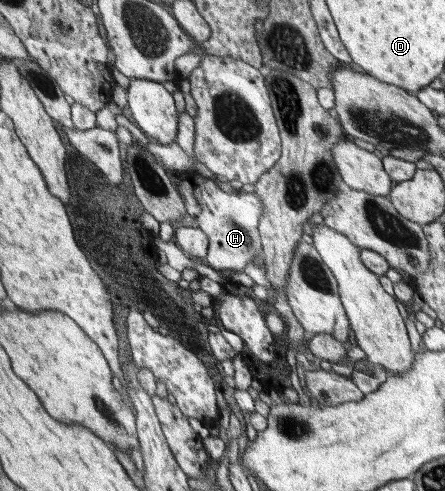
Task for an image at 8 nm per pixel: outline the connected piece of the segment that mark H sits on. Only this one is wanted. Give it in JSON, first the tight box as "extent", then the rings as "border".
{"extent":[179,171,265,273],"border":[[[184,171],[179,176],[180,194],[185,201],[189,215],[196,219],[196,226],[209,236],[211,241],[208,256],[204,262],[223,273],[244,271],[257,256],[264,254],[262,238],[260,238],[260,223],[265,211],[265,204],[254,192],[237,190],[230,193],[222,190],[210,176]]]}

